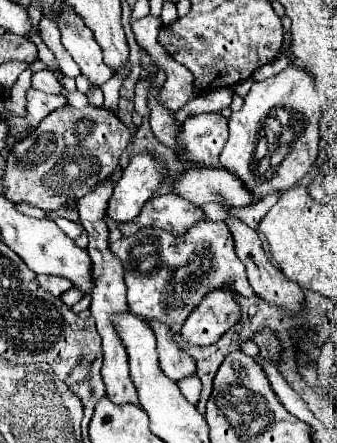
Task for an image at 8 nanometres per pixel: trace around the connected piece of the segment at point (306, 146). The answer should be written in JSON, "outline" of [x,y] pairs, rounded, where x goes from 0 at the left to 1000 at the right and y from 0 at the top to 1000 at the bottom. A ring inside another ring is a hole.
{"outline":[[[855,149],[843,153],[831,167],[789,176],[777,185],[760,185],[736,217],[724,221],[724,239],[706,253],[688,253],[682,262],[682,307],[677,321],[653,348],[653,366],[665,370],[665,379],[677,379],[677,388],[694,388],[730,420],[736,429],[748,429],[748,438],[760,438],[760,451],[783,447],[789,438],[813,433],[813,429],[855,429],[861,420],[872,420],[932,370],[938,352],[944,352],[944,271],[950,271],[950,226],[944,226],[944,208],[938,208],[938,185],[926,176],[926,167],[902,153],[878,153],[878,149]],[[819,307],[825,307],[825,339],[843,330],[843,352],[801,352],[801,330],[819,330]],[[772,316],[795,316],[795,348],[789,352],[766,352],[760,348],[760,330]]]}

